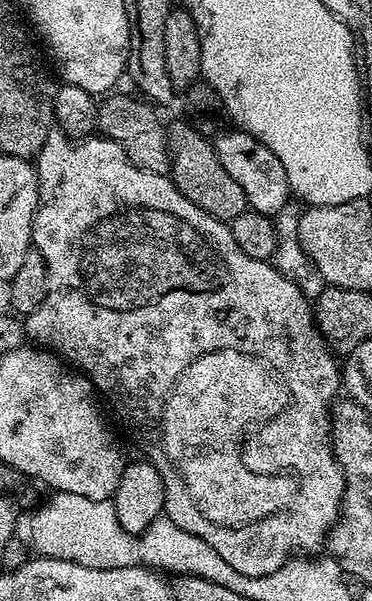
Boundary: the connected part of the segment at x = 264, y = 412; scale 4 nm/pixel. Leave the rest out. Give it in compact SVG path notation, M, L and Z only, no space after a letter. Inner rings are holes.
M53 128L46 136L46 144L42 144L36 155L34 165L38 176L38 208L34 212L32 244L46 264L48 295L35 312L23 319L25 335L37 347L51 348L65 363L83 374L101 395L104 393L108 397L117 420L128 429L129 436L142 440L145 459L162 478L163 517L178 523L182 532L190 532L190 536L211 537L215 526L215 529L233 538L232 550L228 546L215 545L216 553L230 568L244 576L266 576L276 572L293 556L317 553L317 549L325 545L328 533L339 518L345 480L332 451L332 417L320 414L329 409L330 403L337 397L335 394L341 393L342 366L316 324L313 303L301 292L298 284L291 282L271 261L263 262L254 260L254 256L246 256L246 252L238 248L229 223L220 222L202 212L198 204L190 204L190 200L178 192L168 174L146 172L135 166L114 140L103 136L74 138L59 128ZM160 422L168 422L168 454L172 454L172 458L176 458L176 466L184 470L184 478L188 478L188 486L192 486L196 502L204 506L204 514L208 514L211 522L204 522L204 518L196 514L196 506L192 506L188 490L184 490L184 486L180 486L180 478L164 466L164 454L160 454Z

